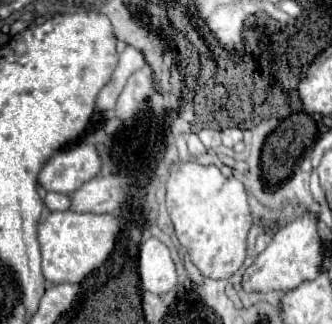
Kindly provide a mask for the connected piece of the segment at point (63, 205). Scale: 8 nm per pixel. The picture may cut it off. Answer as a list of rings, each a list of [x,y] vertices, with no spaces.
[[[47,193],[45,205],[49,207],[49,211],[67,211],[69,209],[69,197],[61,195],[61,193]]]

